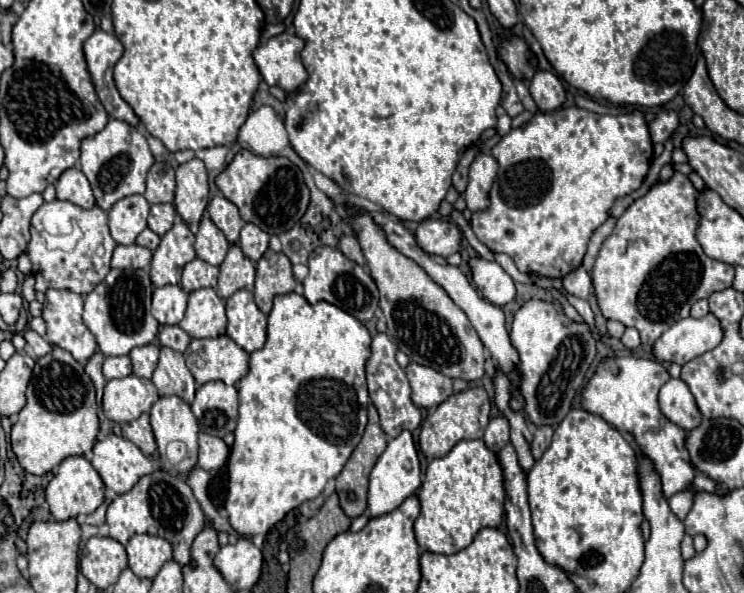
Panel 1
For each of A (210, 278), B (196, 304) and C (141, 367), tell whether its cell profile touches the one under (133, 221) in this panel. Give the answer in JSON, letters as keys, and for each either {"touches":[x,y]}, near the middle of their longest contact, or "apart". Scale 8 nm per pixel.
{"A":"apart","B":"apart","C":"apart"}

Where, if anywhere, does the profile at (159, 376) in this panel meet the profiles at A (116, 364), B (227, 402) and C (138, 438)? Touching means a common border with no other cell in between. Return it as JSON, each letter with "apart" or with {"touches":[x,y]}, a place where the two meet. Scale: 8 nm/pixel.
{"A":"apart","B":{"touches":[194,395]},"C":"apart"}

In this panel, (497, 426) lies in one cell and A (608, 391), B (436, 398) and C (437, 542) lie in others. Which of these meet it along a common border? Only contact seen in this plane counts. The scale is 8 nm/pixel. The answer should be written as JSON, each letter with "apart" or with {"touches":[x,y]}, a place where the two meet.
{"A":"apart","B":"apart","C":{"touches":[488,447]}}

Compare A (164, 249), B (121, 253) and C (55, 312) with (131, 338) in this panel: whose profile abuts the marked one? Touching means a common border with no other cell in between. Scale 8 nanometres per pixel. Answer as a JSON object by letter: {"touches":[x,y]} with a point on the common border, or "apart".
{"A":{"touches":[150,279]},"B":{"touches":[129,268]},"C":{"touches":[86,324]}}

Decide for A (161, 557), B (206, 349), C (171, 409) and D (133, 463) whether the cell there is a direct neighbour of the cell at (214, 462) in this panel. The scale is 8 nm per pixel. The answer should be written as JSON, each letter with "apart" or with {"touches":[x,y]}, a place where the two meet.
{"A":"apart","B":"apart","C":{"touches":[198,448]},"D":"apart"}

